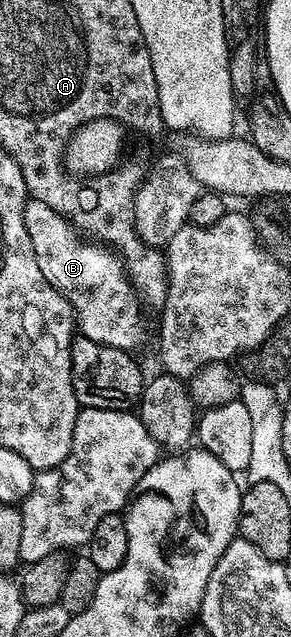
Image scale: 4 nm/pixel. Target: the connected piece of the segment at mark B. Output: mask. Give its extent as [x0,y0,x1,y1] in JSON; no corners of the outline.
[24,198,142,352]

